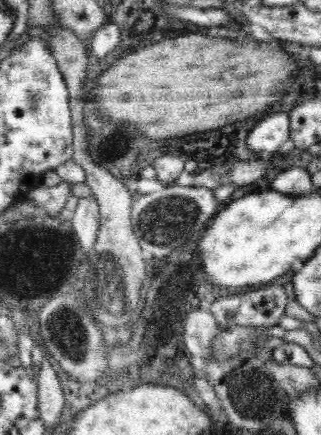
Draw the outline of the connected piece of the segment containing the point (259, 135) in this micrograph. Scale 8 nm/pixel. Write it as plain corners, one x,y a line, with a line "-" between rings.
282,111
262,117
252,129
252,133
248,133
248,147
257,154
260,151
266,151
268,154
277,153
284,142
290,139
289,121
289,113

